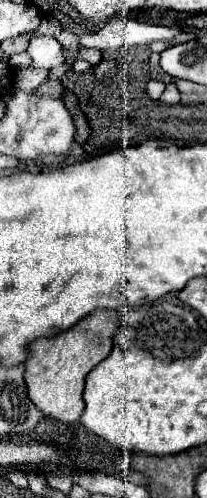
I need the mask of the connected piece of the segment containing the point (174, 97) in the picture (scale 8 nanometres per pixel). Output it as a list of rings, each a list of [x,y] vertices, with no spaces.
[[[174,83],[166,85],[166,91],[162,93],[162,97],[160,97],[158,101],[160,101],[160,103],[170,103],[170,105],[176,105],[176,103],[180,101],[180,93],[178,93],[176,85],[174,85]]]

